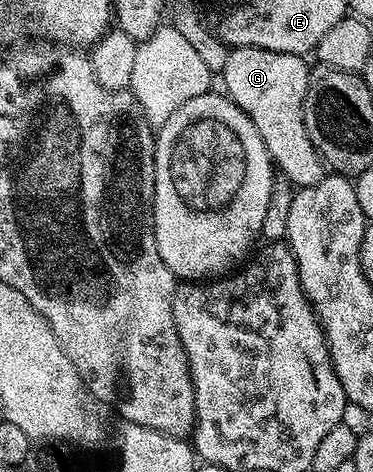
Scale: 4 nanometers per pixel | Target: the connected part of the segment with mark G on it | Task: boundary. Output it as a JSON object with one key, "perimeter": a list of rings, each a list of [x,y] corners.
{"perimeter":[[[233,47],[226,53],[227,60],[221,67],[221,73],[225,77],[226,96],[251,118],[253,125],[257,125],[257,133],[261,133],[261,141],[265,141],[265,149],[271,154],[272,164],[277,168],[278,174],[296,188],[317,185],[317,181],[329,174],[329,168],[317,153],[313,141],[309,141],[309,133],[305,129],[303,106],[309,82],[308,60],[302,55],[273,53],[269,49],[252,47]]]}

